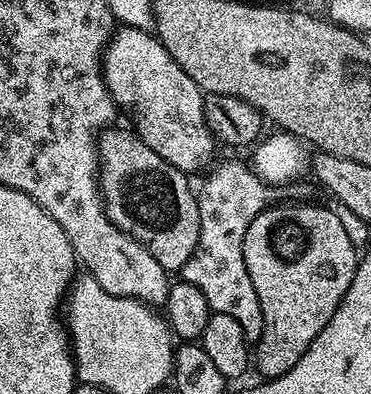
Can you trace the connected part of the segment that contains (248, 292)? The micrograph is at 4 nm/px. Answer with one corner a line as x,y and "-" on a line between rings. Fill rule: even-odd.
220,163
209,172
211,175
203,181
202,188
197,188
200,241
196,241
192,257
188,257
188,261
182,266
180,279
181,282
196,285
196,289
204,293
211,312
228,313
228,317
236,317
240,329
244,329
246,342
254,345
264,333
264,313
260,309
260,297
256,297
256,285
252,285
252,277
248,277
248,269
244,265
244,233
248,233
248,225
256,221
260,212
275,202
275,188
260,178
247,164
245,167
242,163

